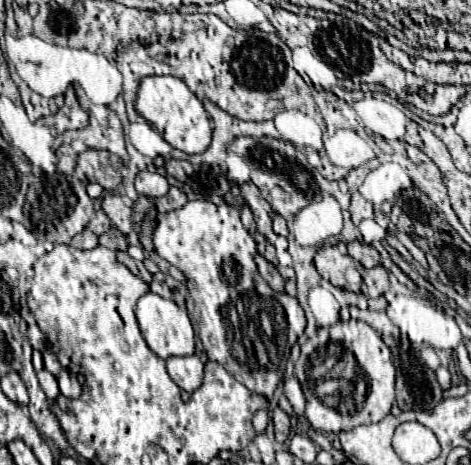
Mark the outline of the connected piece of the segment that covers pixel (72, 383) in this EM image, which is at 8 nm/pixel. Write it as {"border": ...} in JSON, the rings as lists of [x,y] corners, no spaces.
{"border":[[[63,368],[57,377],[60,393],[67,398],[78,398],[82,393],[82,385],[78,382],[77,375]]]}

